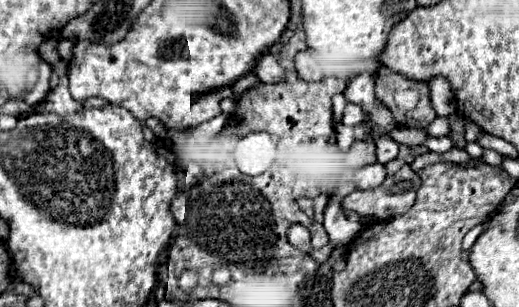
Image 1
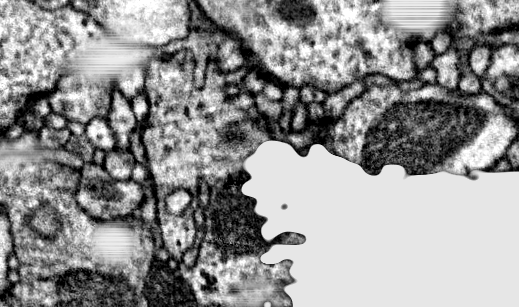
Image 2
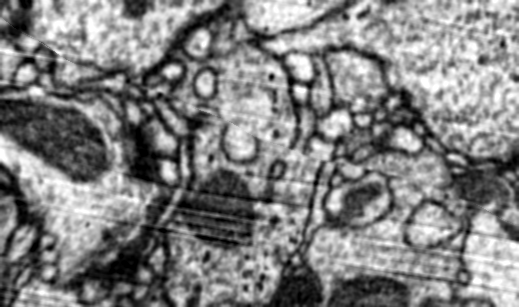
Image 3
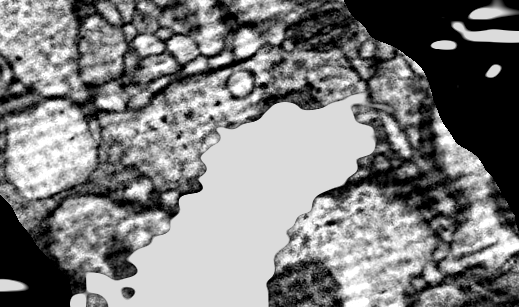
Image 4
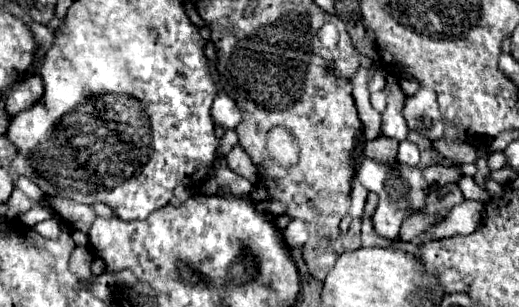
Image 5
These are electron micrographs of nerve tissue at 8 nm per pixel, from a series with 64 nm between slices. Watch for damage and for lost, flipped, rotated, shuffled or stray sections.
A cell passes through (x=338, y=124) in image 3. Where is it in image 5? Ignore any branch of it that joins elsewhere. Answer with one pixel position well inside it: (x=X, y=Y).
(x=409, y=152)

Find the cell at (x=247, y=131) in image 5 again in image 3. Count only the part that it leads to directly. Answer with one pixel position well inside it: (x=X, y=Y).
(x=227, y=244)

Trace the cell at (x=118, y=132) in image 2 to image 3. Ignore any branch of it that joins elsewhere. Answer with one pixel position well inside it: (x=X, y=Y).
(x=321, y=102)

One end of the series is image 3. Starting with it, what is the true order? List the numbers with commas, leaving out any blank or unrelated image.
3, 2, 4, 1, 5

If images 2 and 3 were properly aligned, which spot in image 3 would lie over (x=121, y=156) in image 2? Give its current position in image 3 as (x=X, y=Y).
(x=319, y=146)

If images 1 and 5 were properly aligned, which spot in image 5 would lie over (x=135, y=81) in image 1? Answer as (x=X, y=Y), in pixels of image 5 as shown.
(x=161, y=243)

